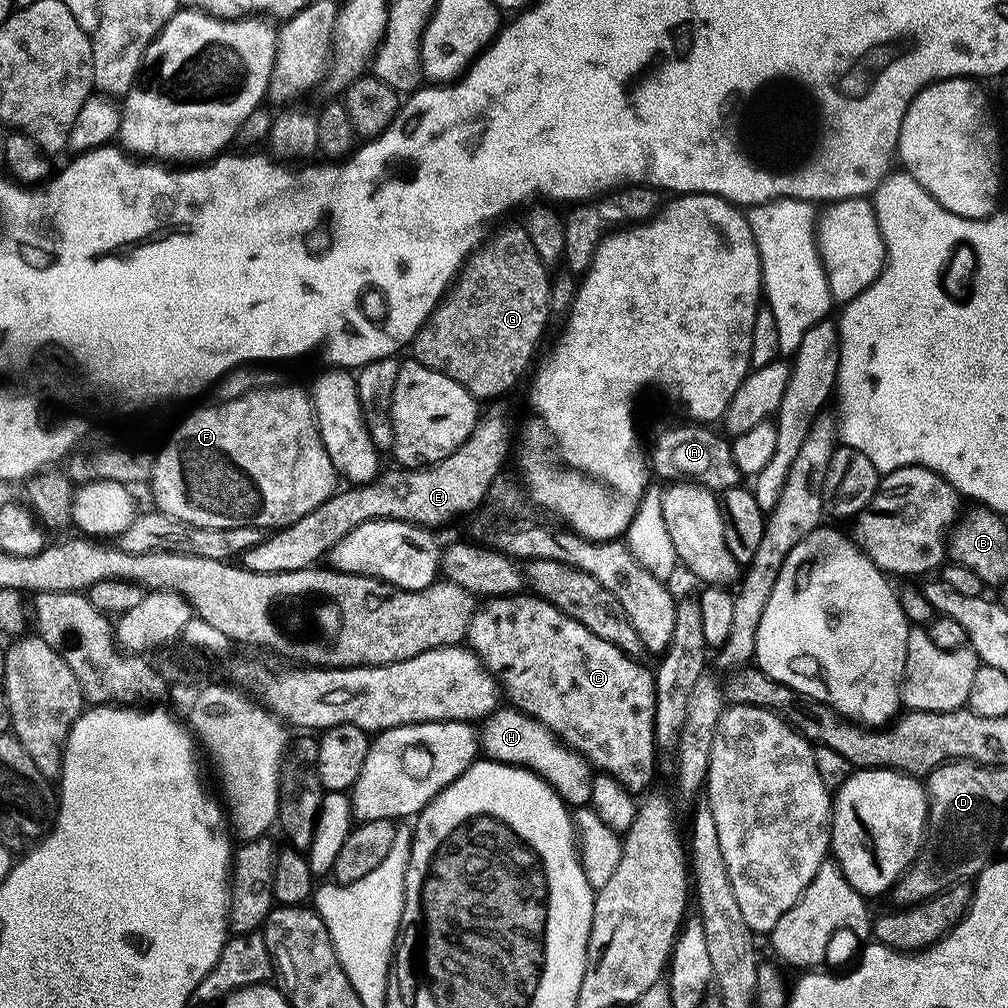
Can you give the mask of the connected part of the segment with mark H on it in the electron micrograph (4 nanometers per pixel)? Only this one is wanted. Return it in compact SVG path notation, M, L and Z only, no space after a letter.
M502 706L482 724L482 752L498 764L526 768L548 783L563 798L569 809L589 807L594 794L594 769L588 759L580 756L559 740L542 722L530 718L511 706Z

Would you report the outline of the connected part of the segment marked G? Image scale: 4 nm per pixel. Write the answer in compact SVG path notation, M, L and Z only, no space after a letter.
M512 224L505 232L500 232L496 237L493 235L491 238L485 239L484 243L477 248L476 253L470 257L467 264L460 269L460 275L456 277L451 288L448 289L448 295L440 301L440 304L434 310L432 315L427 322L422 326L422 330L416 335L415 340L410 345L410 352L413 352L415 363L426 366L430 370L435 372L441 372L449 376L454 382L458 382L462 385L466 391L474 397L478 402L496 402L523 378L524 375L529 372L533 367L532 359L536 356L536 351L540 348L540 339L544 336L544 331L550 327L550 321L552 319L550 310L550 298L551 288L553 281L550 279L549 267L545 266L542 259L539 258L538 252L534 248L534 244L531 241L530 234L524 226Z

